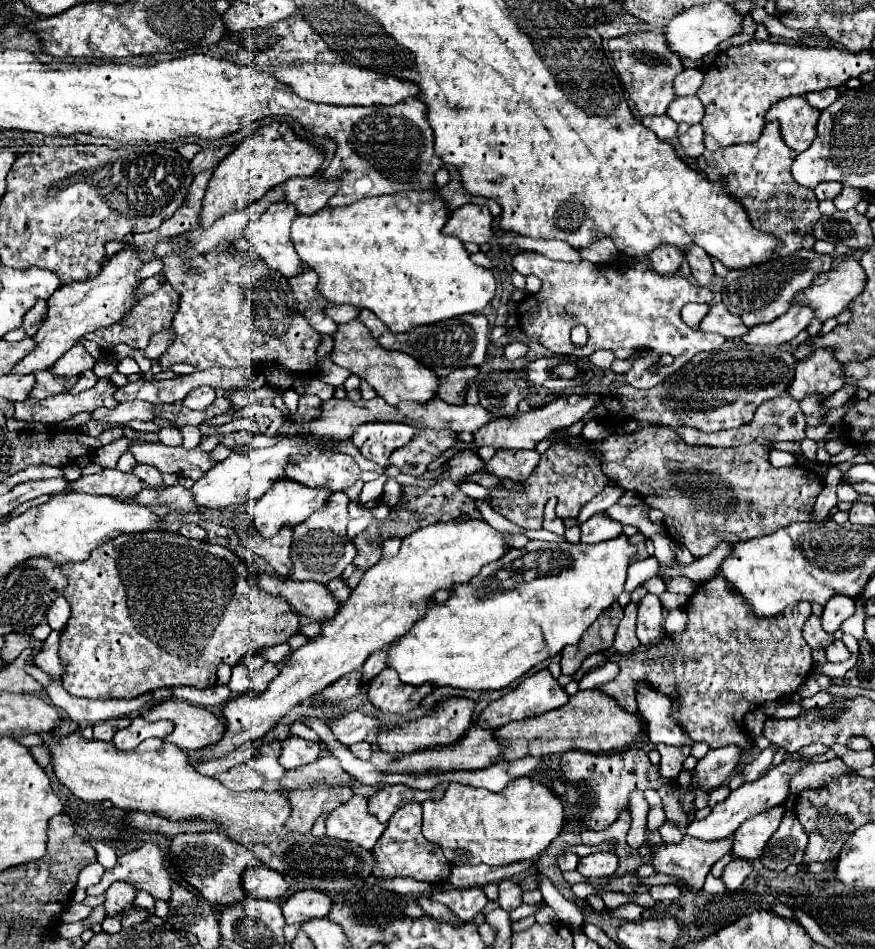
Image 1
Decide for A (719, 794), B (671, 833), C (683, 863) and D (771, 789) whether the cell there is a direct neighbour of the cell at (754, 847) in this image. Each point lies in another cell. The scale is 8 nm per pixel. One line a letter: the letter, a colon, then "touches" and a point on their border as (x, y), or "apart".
A: apart
B: apart
C: touches (732, 843)
D: touches (756, 814)

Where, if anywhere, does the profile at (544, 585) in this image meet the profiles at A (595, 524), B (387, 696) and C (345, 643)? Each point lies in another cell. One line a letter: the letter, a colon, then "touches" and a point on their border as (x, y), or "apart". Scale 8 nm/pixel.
A: touches (602, 541)
B: touches (405, 682)
C: touches (479, 570)

